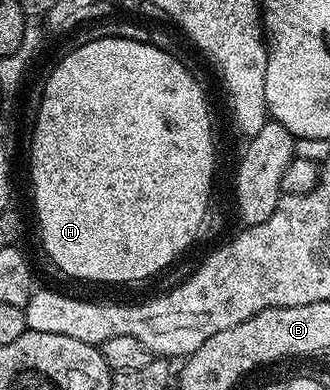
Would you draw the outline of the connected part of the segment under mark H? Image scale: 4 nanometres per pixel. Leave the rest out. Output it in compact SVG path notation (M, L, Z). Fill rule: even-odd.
M102 36L96 40L90 40L84 44L74 45L55 64L55 69L47 76L47 81L43 84L43 96L38 97L39 109L35 115L35 123L30 129L31 132L31 188L35 191L35 216L39 219L39 236L43 239L43 248L47 251L47 256L64 272L67 276L76 276L79 280L100 280L103 284L127 284L130 280L147 280L150 276L158 274L162 268L167 268L183 251L190 249L191 232L195 232L195 224L199 224L199 216L209 216L209 206L211 200L211 179L215 176L215 136L211 133L211 112L207 109L207 96L203 93L203 88L199 85L196 73L185 65L173 54L161 50L152 44L130 40L124 36Z

